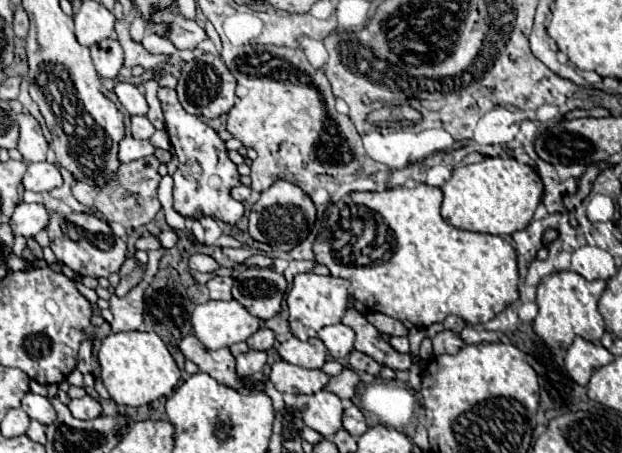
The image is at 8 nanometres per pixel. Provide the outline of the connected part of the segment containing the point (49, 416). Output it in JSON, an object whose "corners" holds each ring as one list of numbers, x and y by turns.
{"corners":[[27,393,21,401,21,407,25,409,25,413,31,417,31,419,37,419,45,425,53,423,55,421,55,409,53,405,49,403,49,399,41,397,41,395,35,395,35,393]]}

